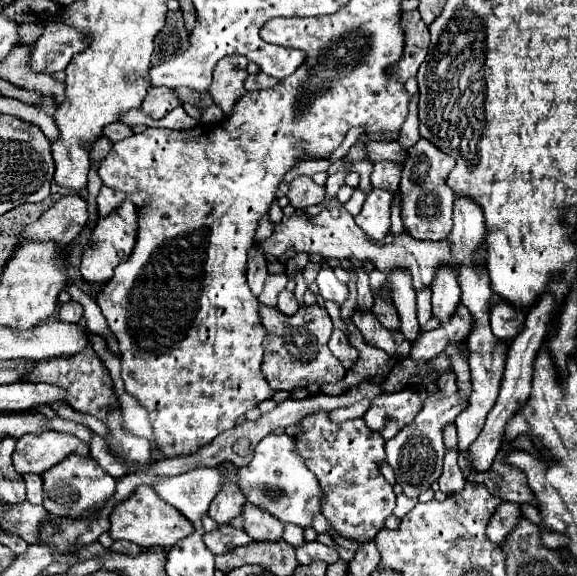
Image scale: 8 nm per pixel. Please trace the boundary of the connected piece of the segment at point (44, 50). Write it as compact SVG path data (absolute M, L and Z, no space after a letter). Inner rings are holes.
M55 22L45 26L43 36L31 54L31 70L41 74L57 74L67 68L71 58L87 48L87 36L75 26Z

